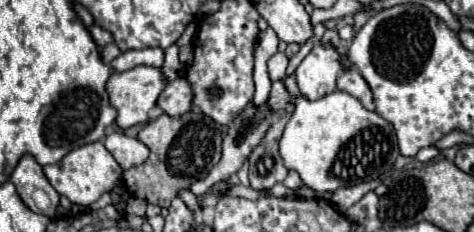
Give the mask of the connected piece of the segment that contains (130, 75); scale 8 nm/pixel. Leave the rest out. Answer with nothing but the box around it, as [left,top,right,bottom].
[107,66,167,128]

